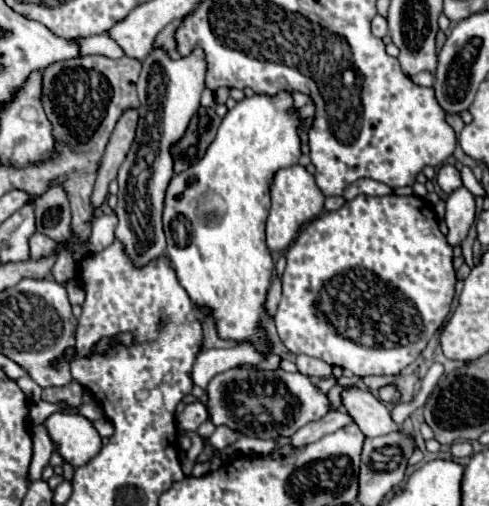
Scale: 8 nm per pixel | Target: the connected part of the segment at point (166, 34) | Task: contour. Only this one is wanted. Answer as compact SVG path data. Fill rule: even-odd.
M179 18L179 20L167 24L167 26L159 32L159 36L155 38L155 46L163 46L163 48L169 52L169 56L175 56L175 54L177 54L177 50L175 50L175 46L177 46L177 42L175 42L175 30L181 26L181 22L183 22L183 18Z

